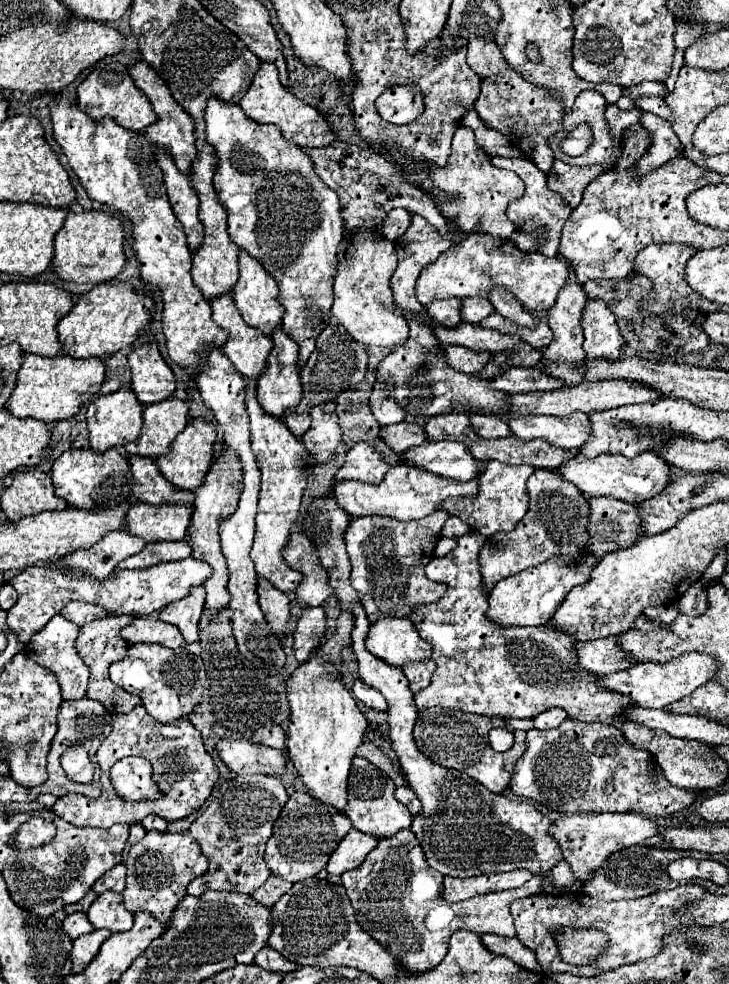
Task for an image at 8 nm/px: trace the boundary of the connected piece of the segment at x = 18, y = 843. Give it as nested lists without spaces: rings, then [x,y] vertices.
[[[32,817],[19,827],[10,846],[14,850],[32,850],[48,844],[54,836],[56,836],[56,826],[50,820]]]

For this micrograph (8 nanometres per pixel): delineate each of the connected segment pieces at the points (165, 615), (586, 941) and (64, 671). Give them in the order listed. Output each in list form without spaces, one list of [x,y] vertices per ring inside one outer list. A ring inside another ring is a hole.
[[[196,588],[196,590],[190,590],[188,598],[172,602],[160,612],[160,620],[178,626],[186,644],[192,644],[198,640],[198,622],[204,608],[204,598],[206,598],[204,588]]]
[[[558,930],[556,938],[562,958],[570,964],[588,964],[608,944],[598,930]]]
[[[56,614],[50,618],[50,622],[44,626],[44,630],[40,630],[26,646],[26,654],[40,666],[46,666],[50,672],[56,674],[60,690],[62,690],[62,698],[64,700],[80,700],[86,694],[86,684],[88,684],[88,676],[90,670],[88,666],[82,662],[82,658],[78,656],[76,648],[74,648],[74,640],[78,636],[80,626],[76,626],[74,622],[66,620],[64,616]]]

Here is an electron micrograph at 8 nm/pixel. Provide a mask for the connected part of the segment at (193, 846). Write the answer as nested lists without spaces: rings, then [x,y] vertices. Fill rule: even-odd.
[[[150,830],[138,844],[130,846],[126,856],[126,868],[128,868],[128,878],[126,878],[126,890],[122,892],[126,910],[128,912],[144,910],[160,918],[162,922],[170,922],[172,910],[186,894],[186,886],[190,884],[192,878],[208,870],[208,862],[200,852],[198,842],[188,832],[172,834],[172,832]]]

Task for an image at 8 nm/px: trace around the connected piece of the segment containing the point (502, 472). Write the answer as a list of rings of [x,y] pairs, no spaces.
[[[490,460],[486,464],[486,470],[478,476],[478,494],[474,494],[472,498],[458,496],[458,498],[444,500],[438,508],[446,510],[452,516],[458,516],[462,522],[466,522],[474,532],[480,532],[482,536],[508,532],[528,512],[529,496],[526,492],[526,482],[530,474],[534,474],[534,468],[528,464],[510,466],[510,464]]]

